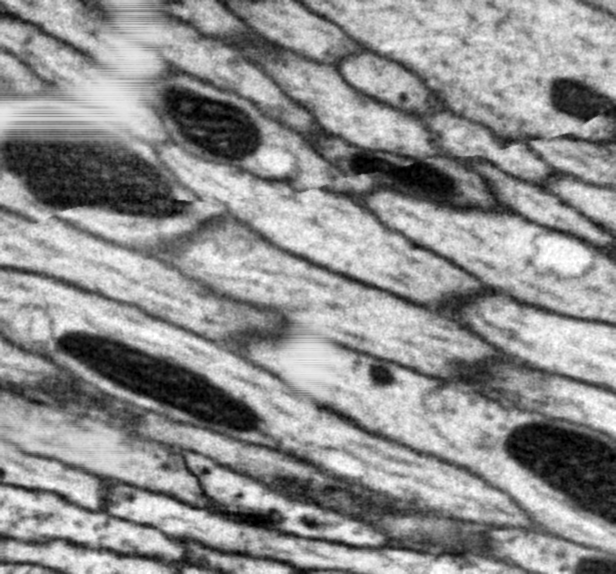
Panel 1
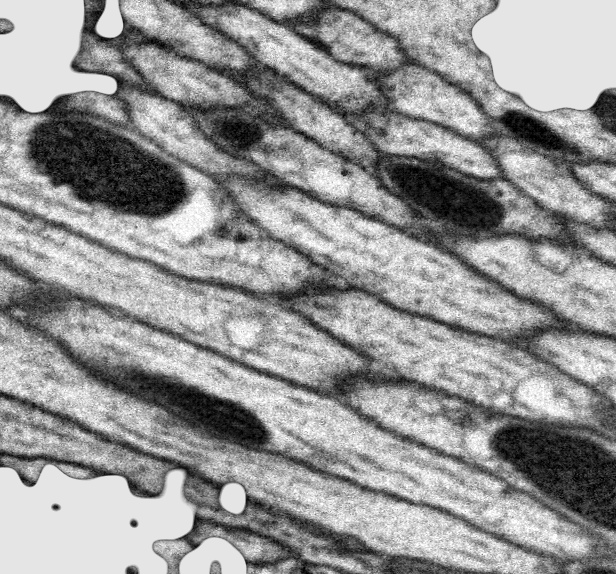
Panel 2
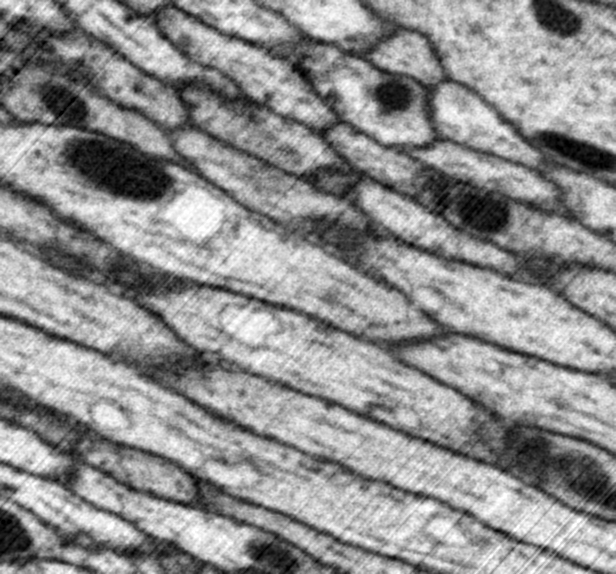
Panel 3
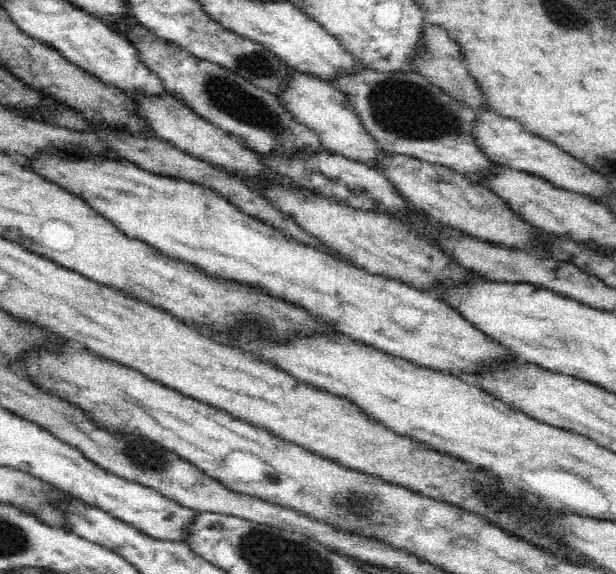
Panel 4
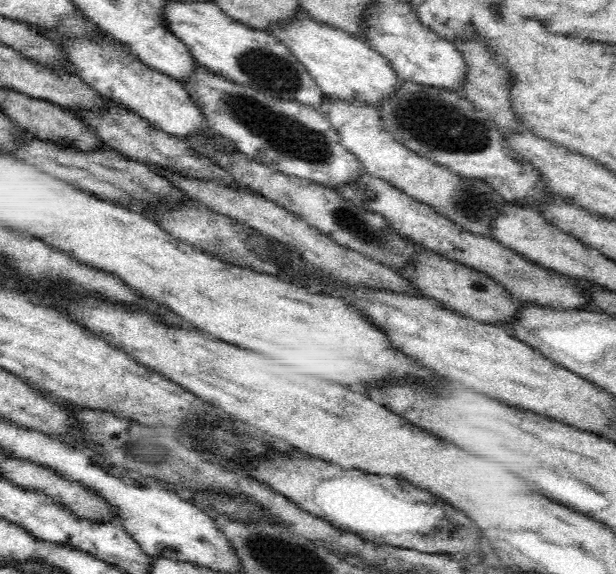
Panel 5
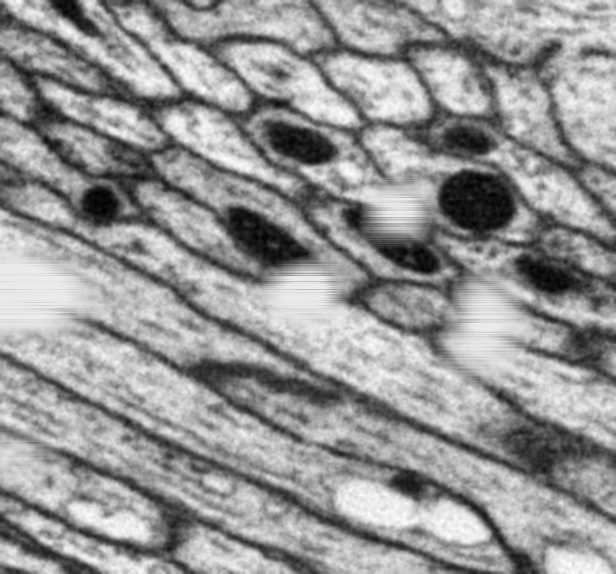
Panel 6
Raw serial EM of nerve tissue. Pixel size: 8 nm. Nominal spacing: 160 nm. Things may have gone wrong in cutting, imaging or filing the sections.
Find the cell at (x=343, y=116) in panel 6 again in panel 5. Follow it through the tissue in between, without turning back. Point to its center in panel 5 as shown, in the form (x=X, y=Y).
(x=248, y=57)

